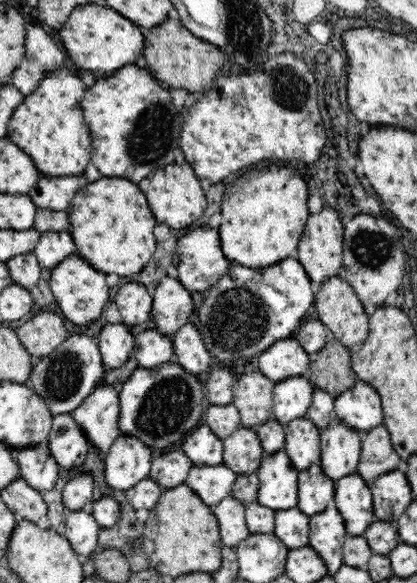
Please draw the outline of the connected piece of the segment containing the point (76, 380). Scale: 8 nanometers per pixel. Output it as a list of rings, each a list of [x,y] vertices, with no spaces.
[[[71,334],[57,349],[35,360],[25,385],[35,390],[43,401],[46,401],[49,411],[54,416],[71,414],[95,391],[97,383],[104,380],[106,370],[97,343],[86,334]]]

